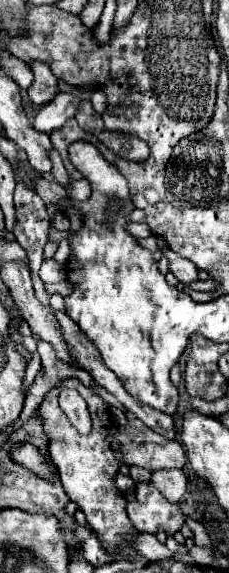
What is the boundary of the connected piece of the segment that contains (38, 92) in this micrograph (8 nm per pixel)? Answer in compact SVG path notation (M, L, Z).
M33 61L31 67L33 67L35 81L27 91L28 97L35 105L45 105L59 93L57 77L53 77L51 69L41 61Z

